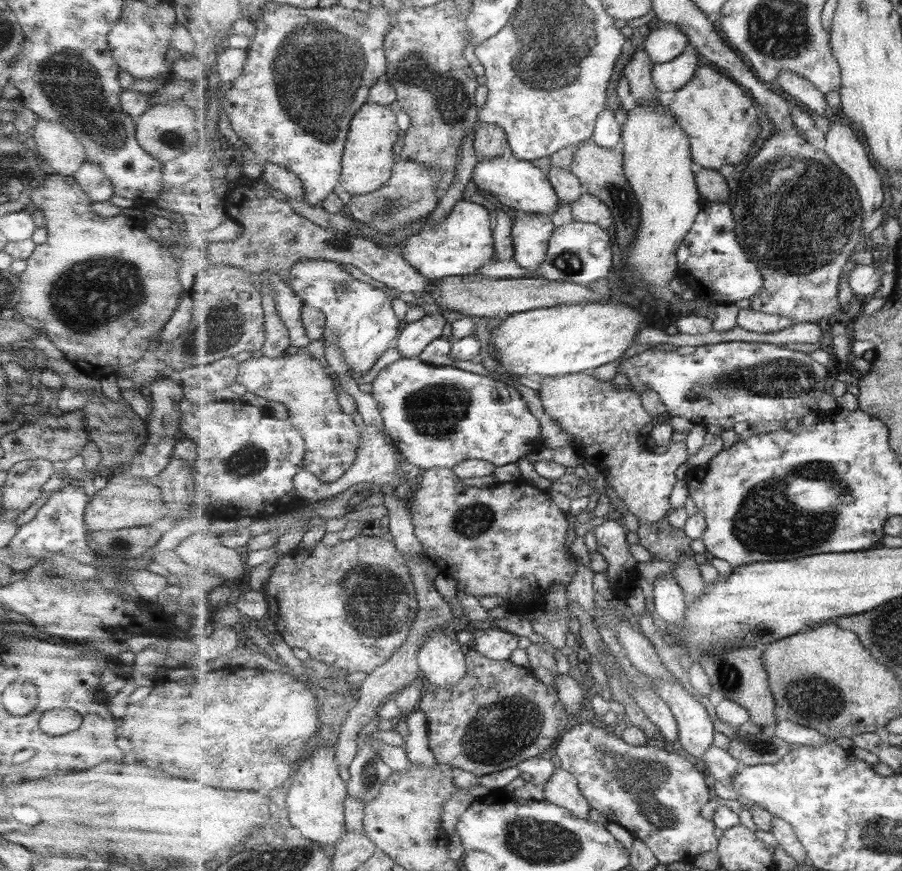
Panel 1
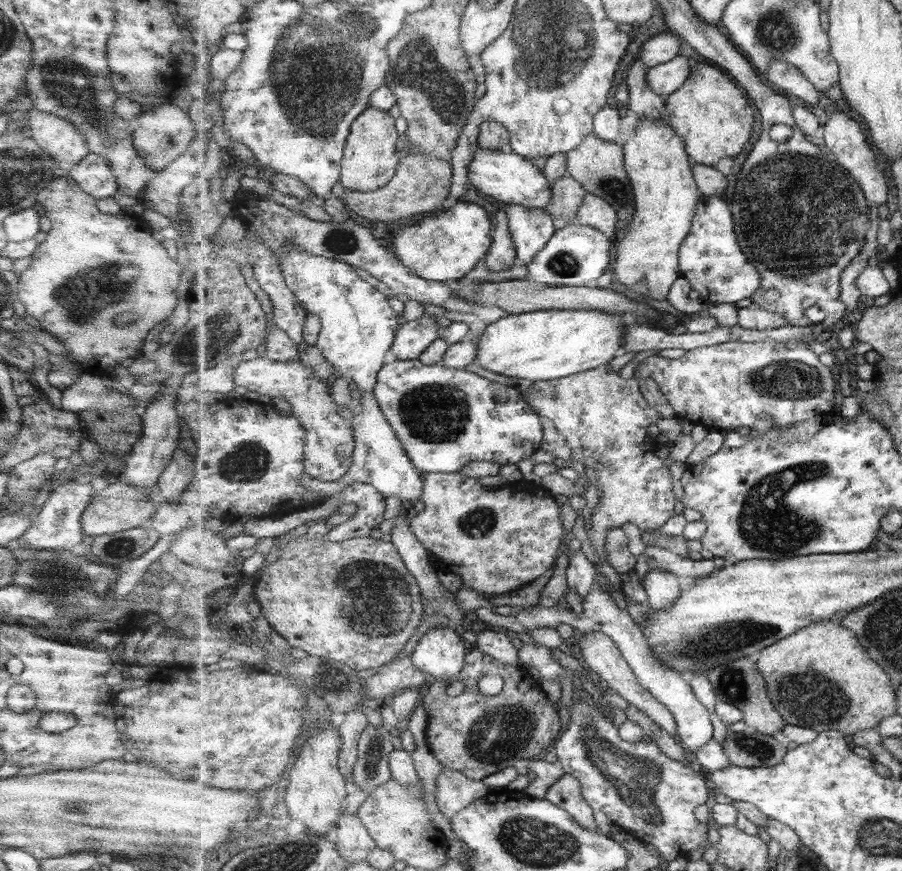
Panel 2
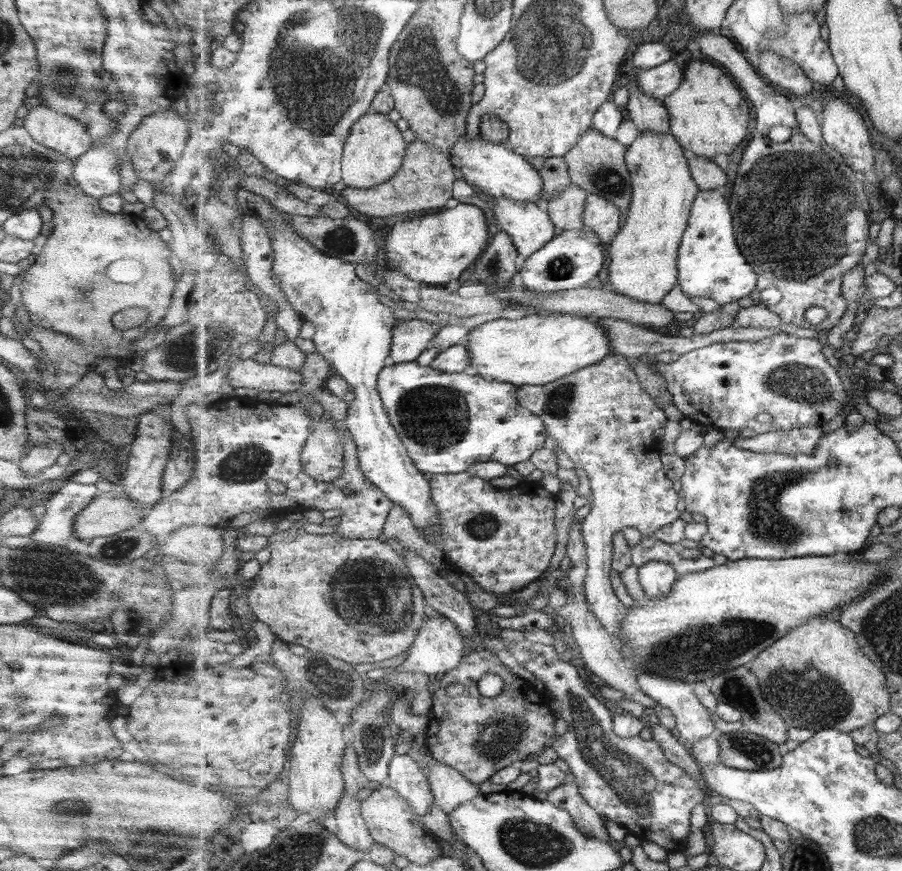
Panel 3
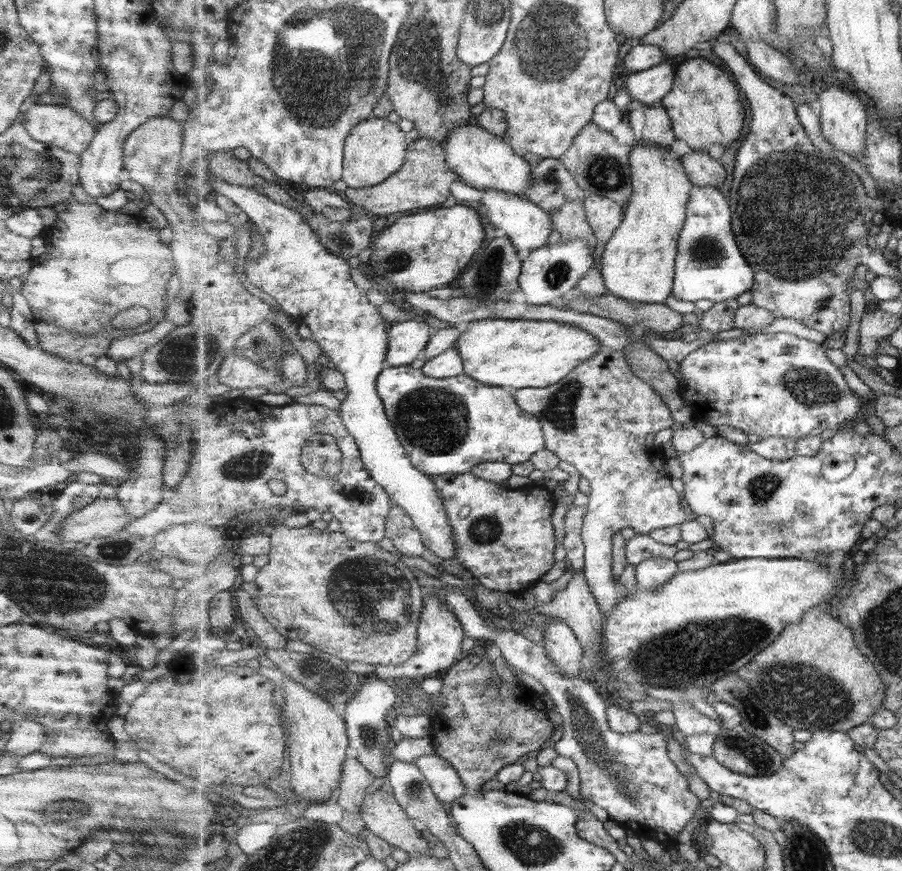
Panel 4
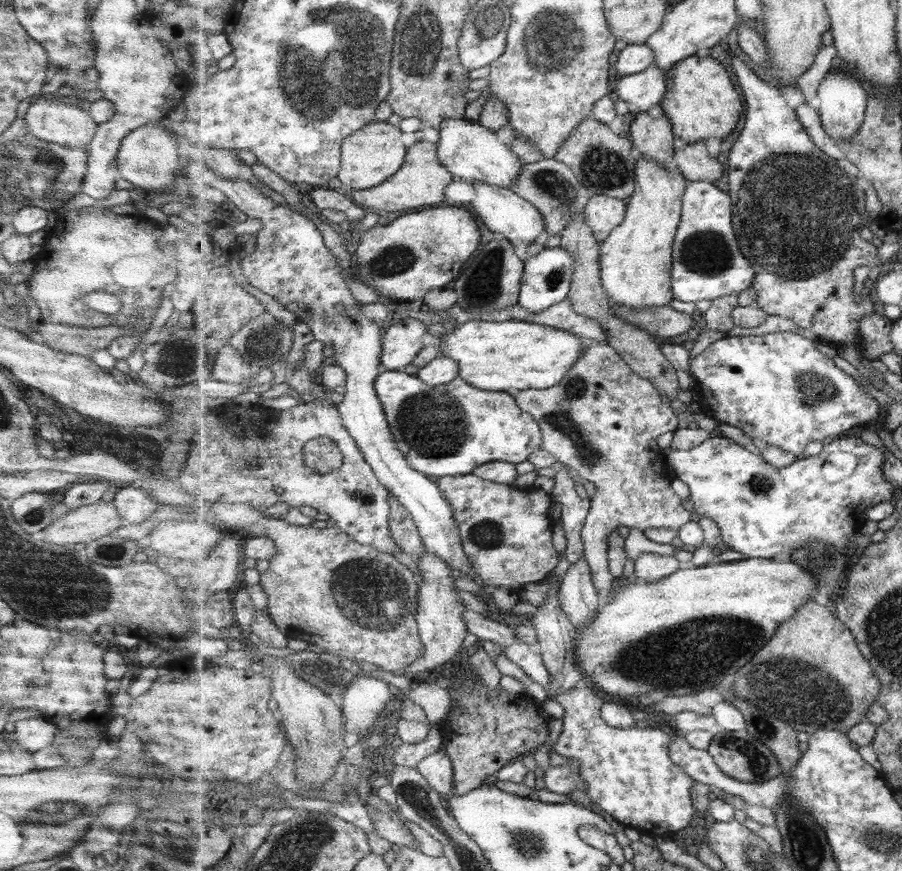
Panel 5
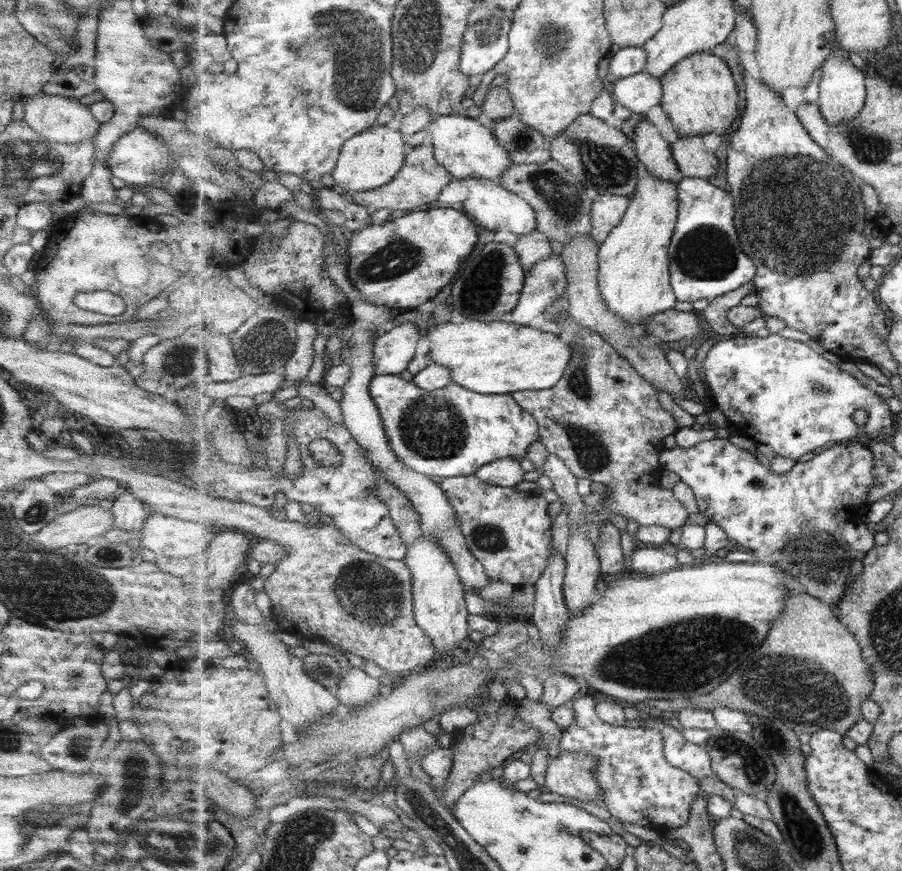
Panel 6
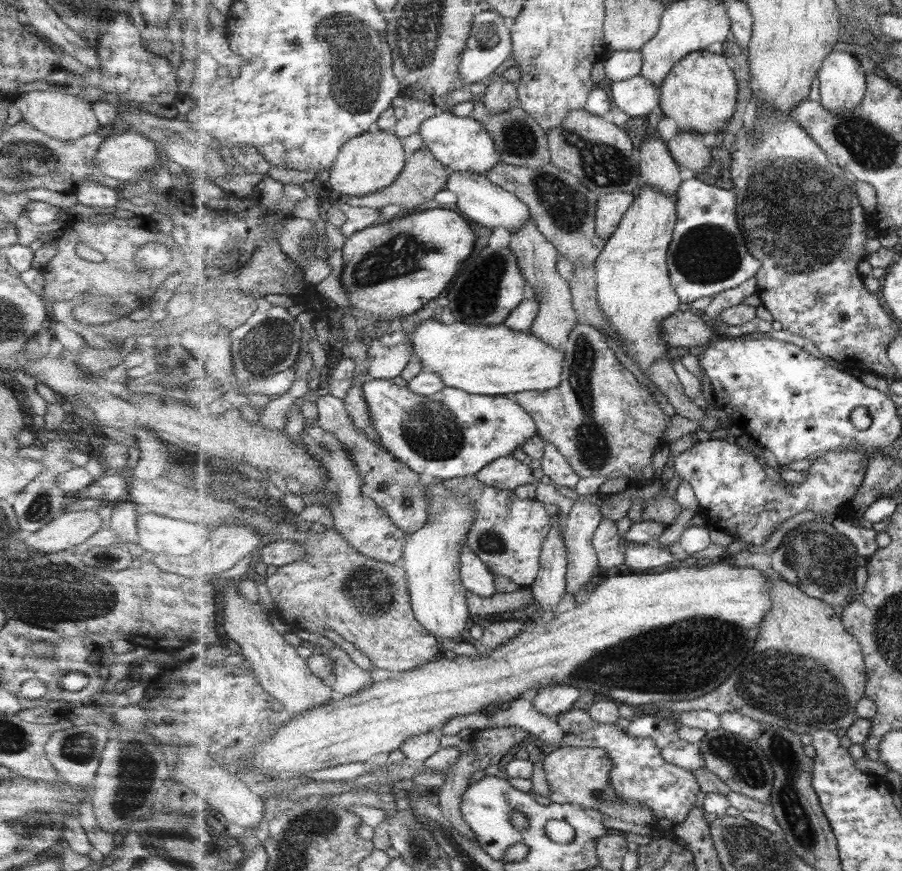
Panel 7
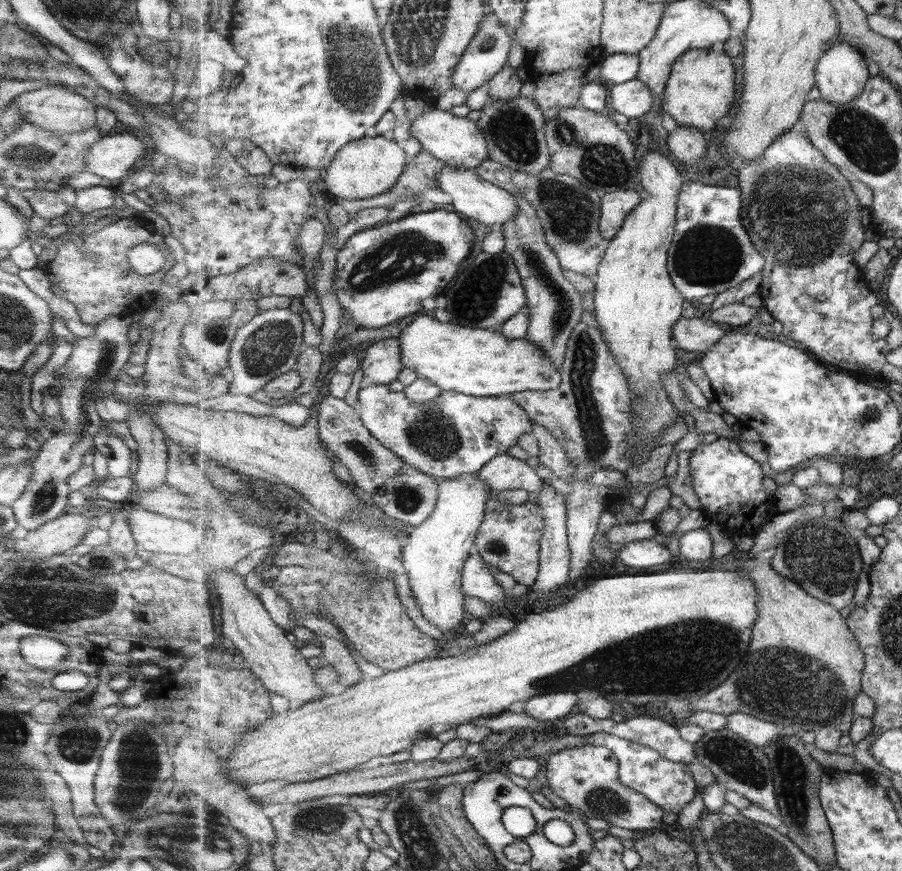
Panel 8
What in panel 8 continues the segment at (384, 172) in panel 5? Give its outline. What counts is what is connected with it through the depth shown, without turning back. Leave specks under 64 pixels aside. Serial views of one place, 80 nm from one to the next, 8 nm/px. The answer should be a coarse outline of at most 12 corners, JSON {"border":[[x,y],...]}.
{"border":[[371,133],[337,153],[321,179],[332,200],[375,198],[409,161]]}

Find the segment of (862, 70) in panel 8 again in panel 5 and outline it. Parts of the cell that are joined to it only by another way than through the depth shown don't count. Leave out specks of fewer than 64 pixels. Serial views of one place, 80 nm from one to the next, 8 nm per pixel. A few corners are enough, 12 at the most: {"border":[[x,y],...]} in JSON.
{"border":[[841,67],[819,87],[829,136],[853,139],[866,117],[867,90]]}

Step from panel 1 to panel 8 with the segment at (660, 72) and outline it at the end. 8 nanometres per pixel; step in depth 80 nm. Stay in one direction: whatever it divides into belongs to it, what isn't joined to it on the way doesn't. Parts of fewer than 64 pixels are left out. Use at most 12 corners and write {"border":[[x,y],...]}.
{"border":[[637,78],[613,85],[614,112],[632,119],[651,112],[656,98]]}

